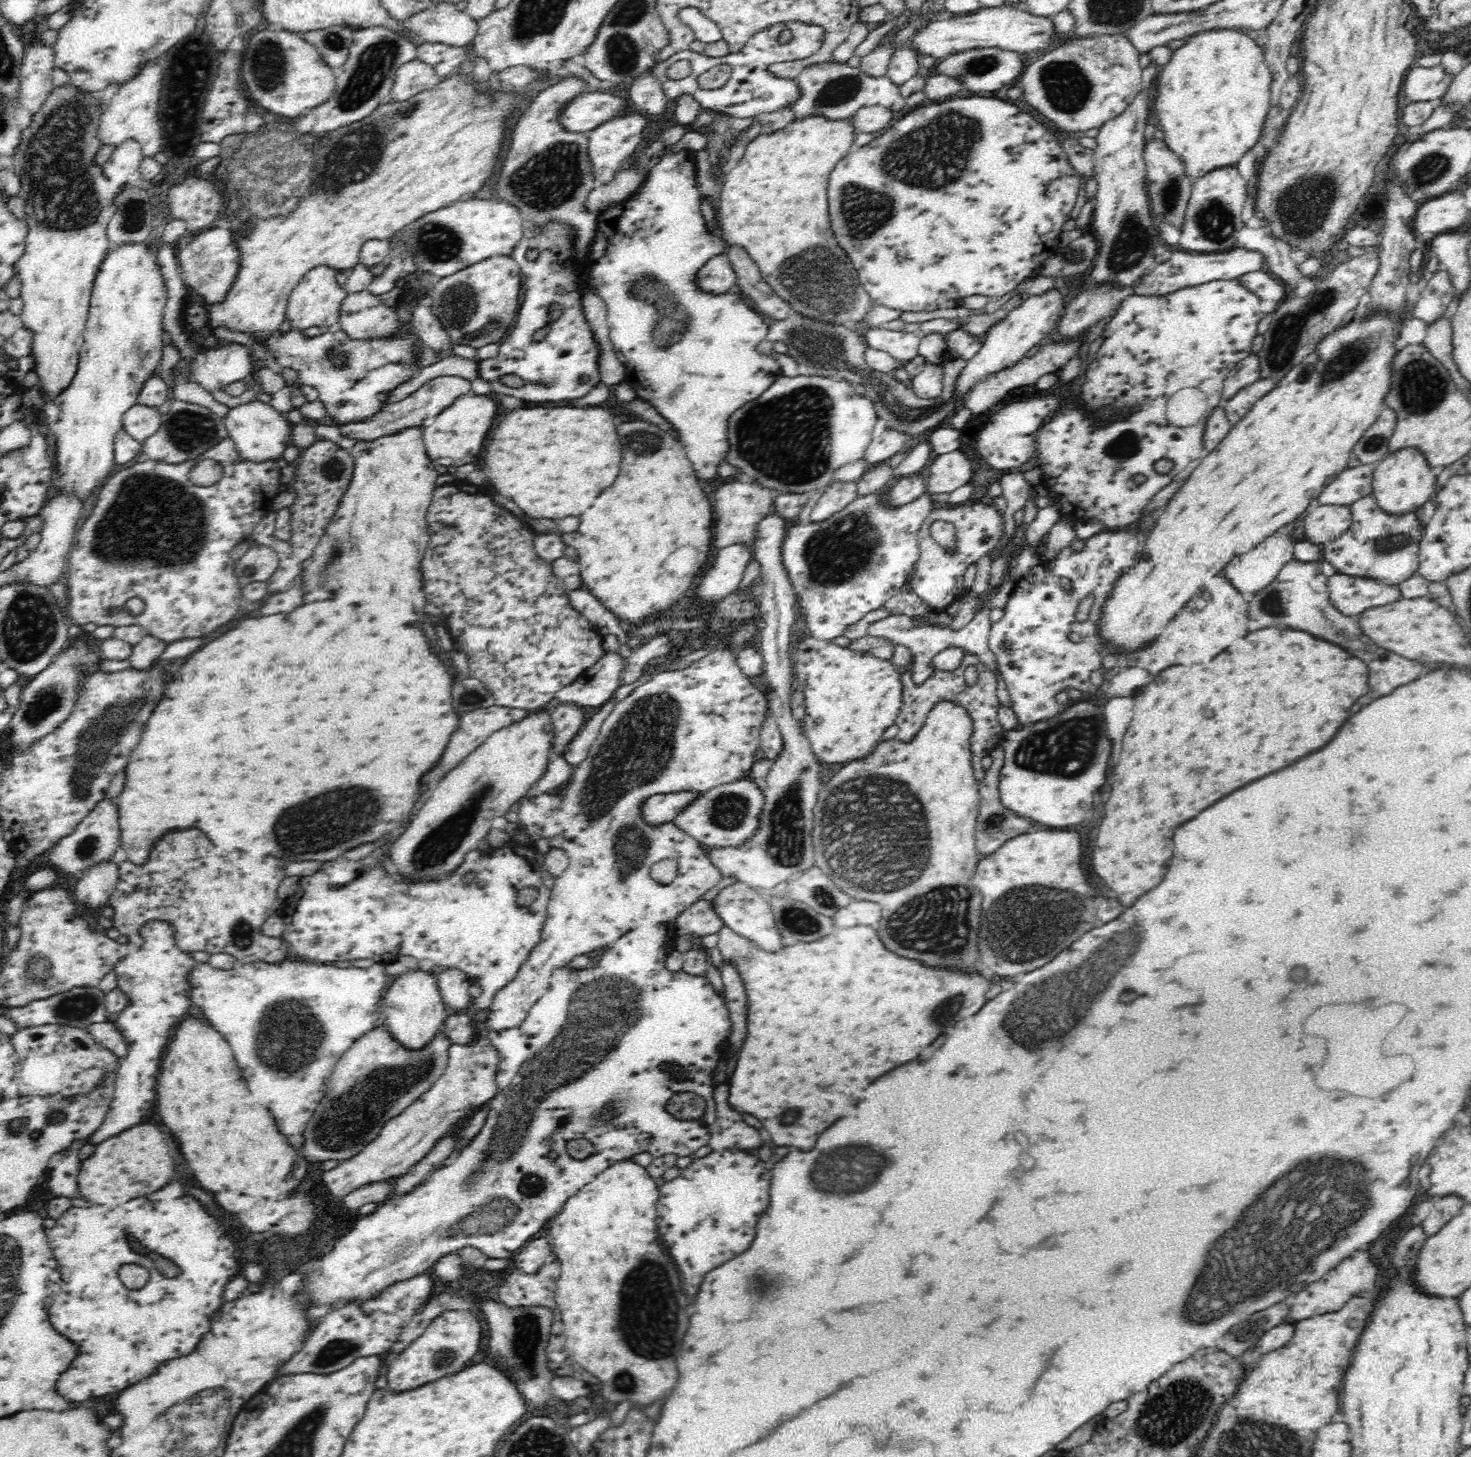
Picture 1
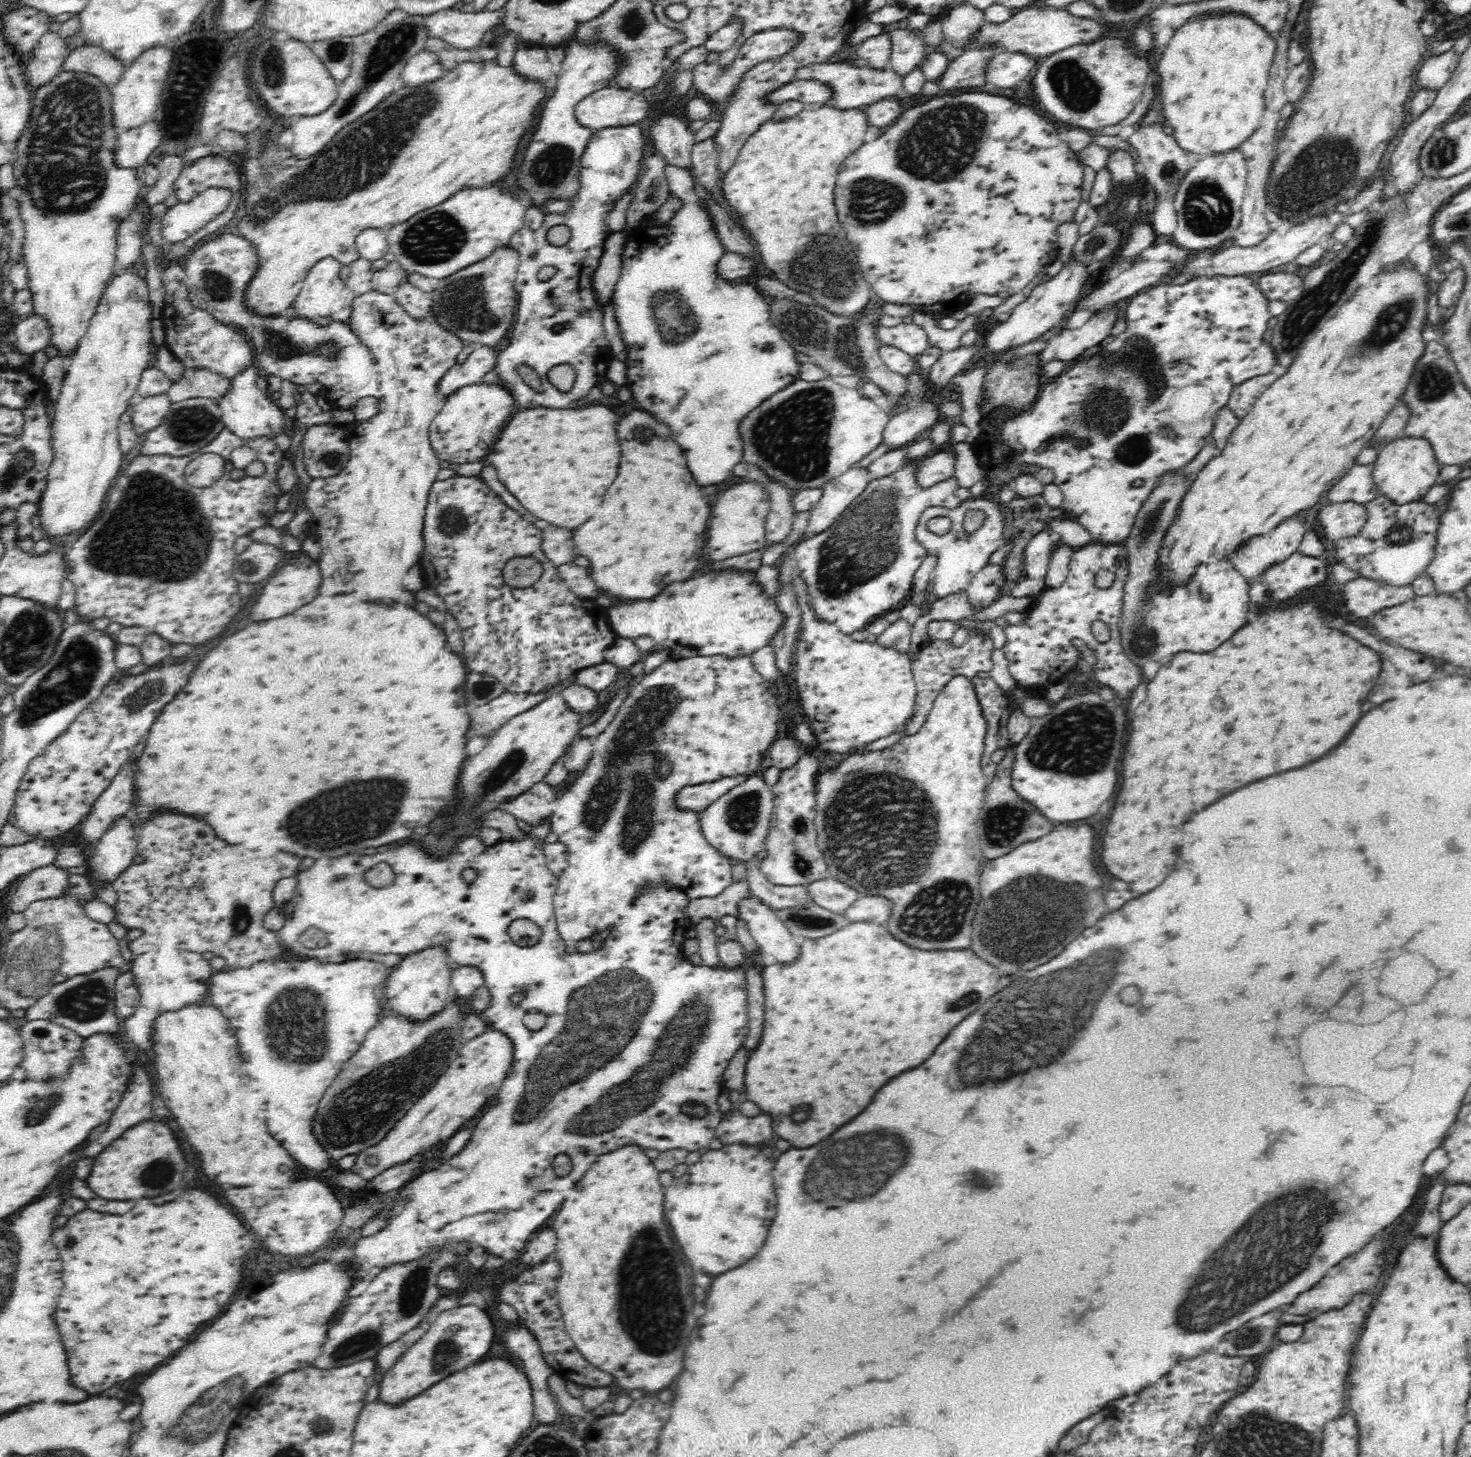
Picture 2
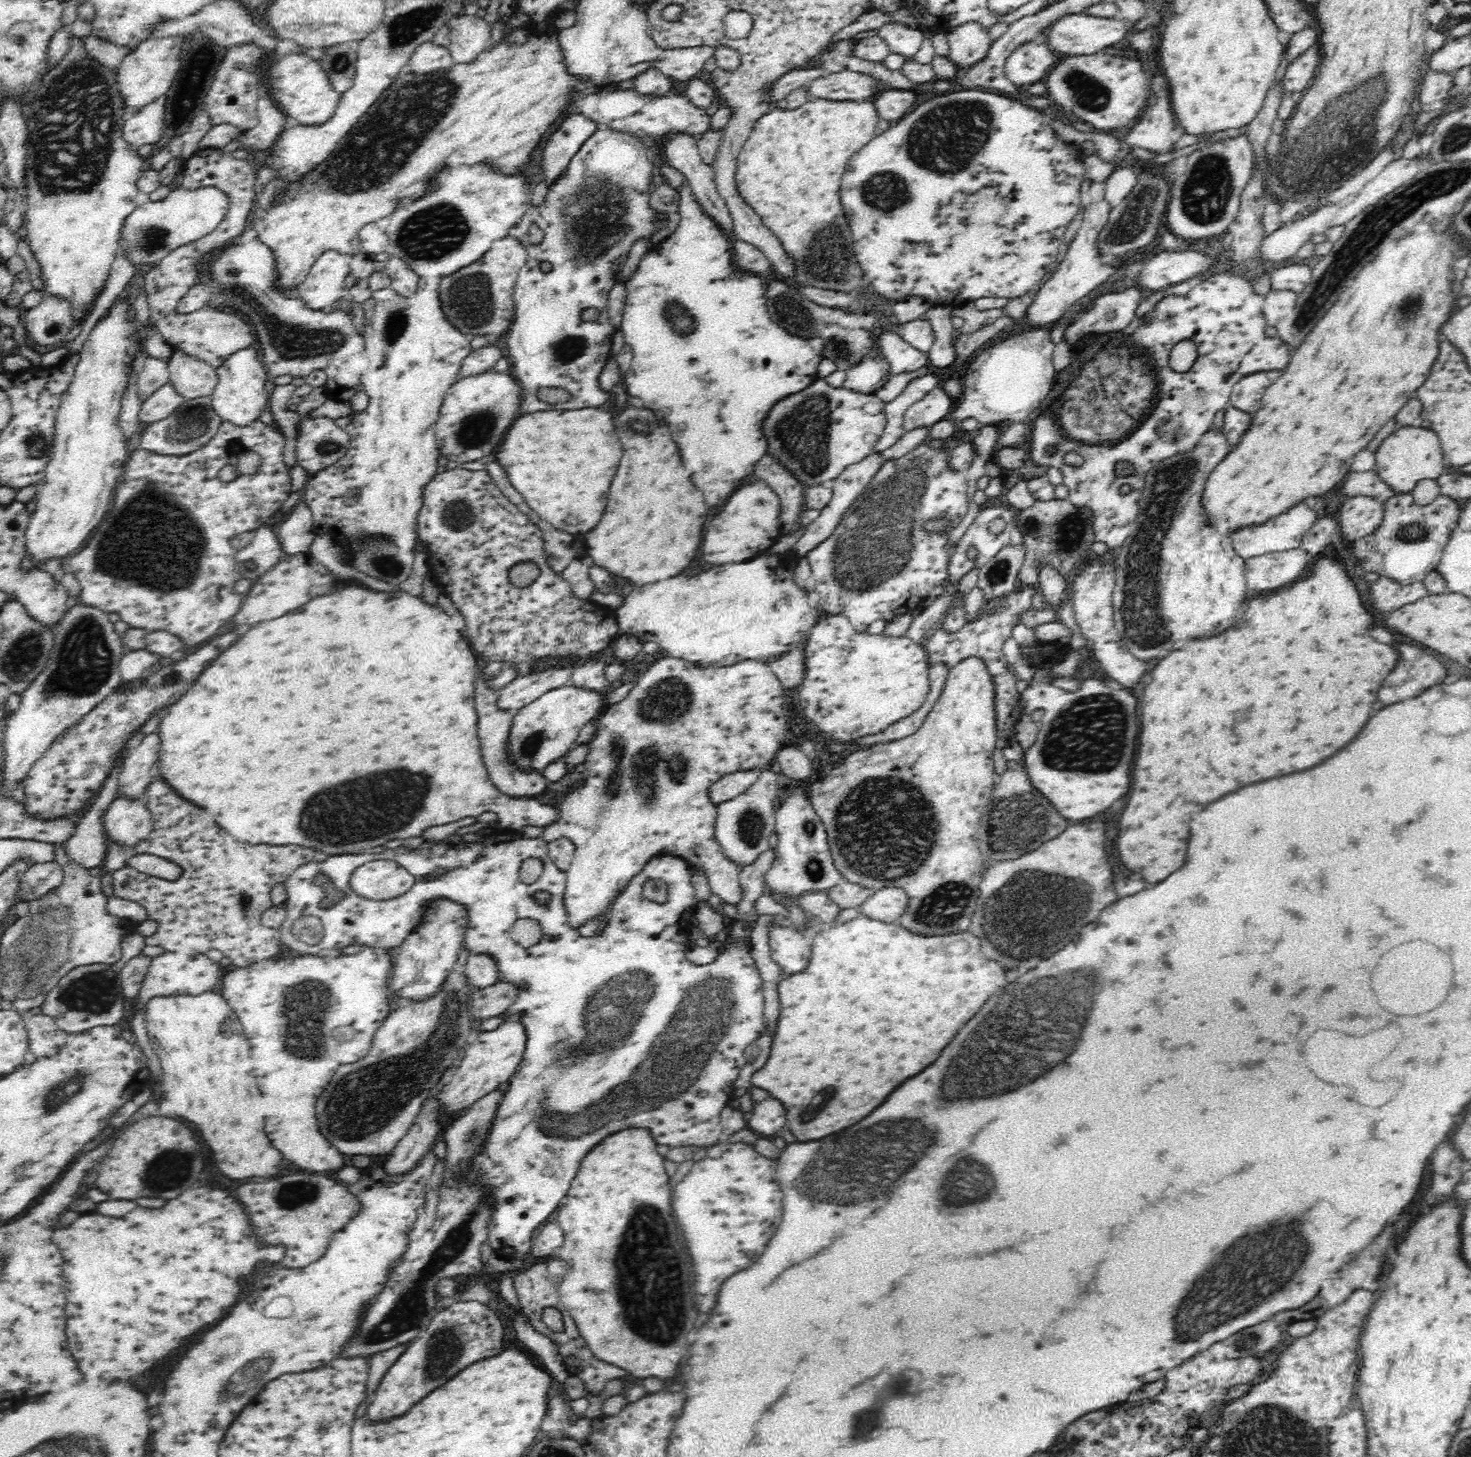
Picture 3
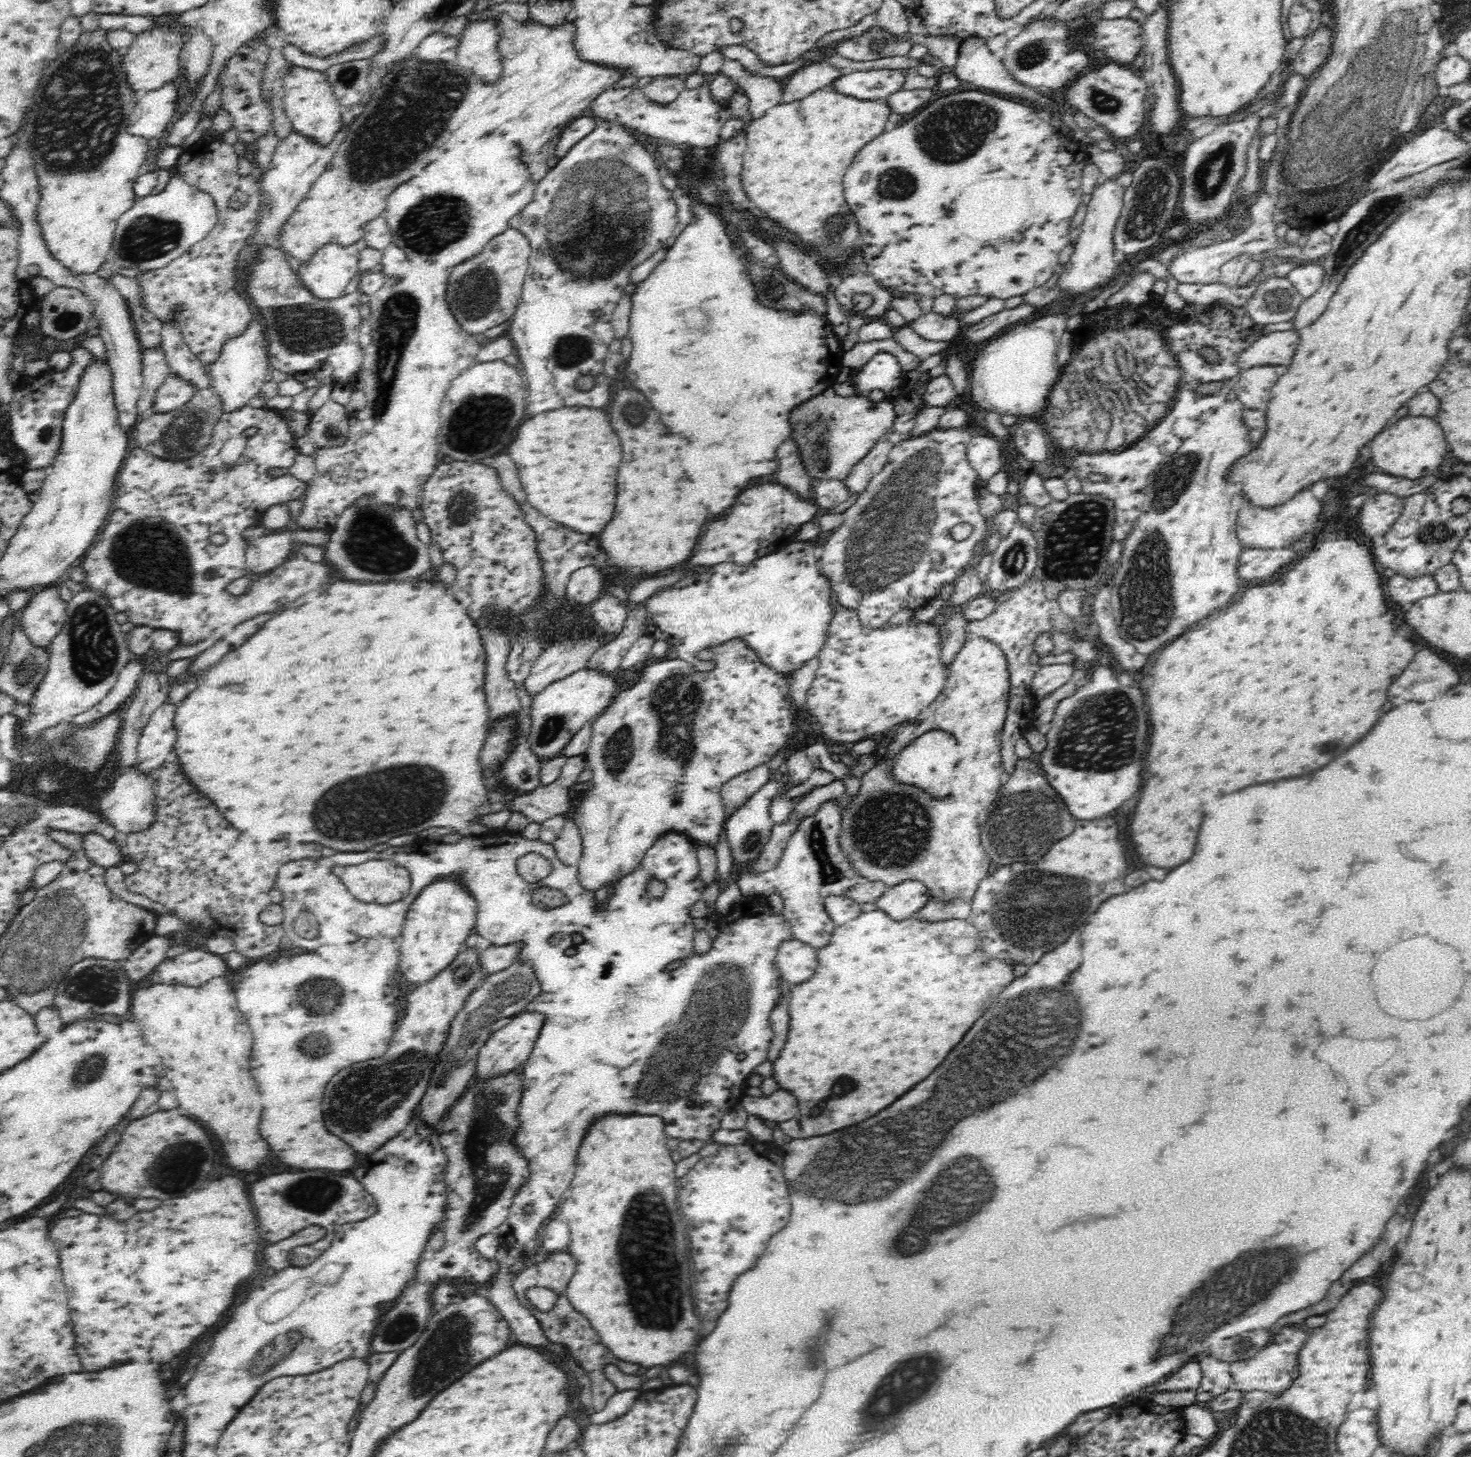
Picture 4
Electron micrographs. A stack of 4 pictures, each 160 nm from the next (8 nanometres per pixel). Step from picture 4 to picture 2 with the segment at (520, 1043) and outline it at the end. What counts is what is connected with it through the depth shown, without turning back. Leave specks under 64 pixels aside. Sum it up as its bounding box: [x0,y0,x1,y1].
[352,1028,514,1177]

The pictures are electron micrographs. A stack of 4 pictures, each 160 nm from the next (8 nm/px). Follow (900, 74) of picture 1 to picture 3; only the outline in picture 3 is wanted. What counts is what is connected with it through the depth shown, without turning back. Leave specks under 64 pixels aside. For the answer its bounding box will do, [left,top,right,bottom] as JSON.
[875,21,924,60]

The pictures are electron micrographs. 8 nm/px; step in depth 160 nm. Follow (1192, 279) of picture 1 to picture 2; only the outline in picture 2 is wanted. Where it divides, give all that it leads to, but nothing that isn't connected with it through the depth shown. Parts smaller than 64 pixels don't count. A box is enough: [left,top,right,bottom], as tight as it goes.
[1172,212,1338,280]

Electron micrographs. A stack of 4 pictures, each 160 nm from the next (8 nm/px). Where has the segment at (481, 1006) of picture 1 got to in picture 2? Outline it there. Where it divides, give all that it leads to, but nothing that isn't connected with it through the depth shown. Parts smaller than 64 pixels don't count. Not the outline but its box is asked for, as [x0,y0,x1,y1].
[277,836,750,1280]

